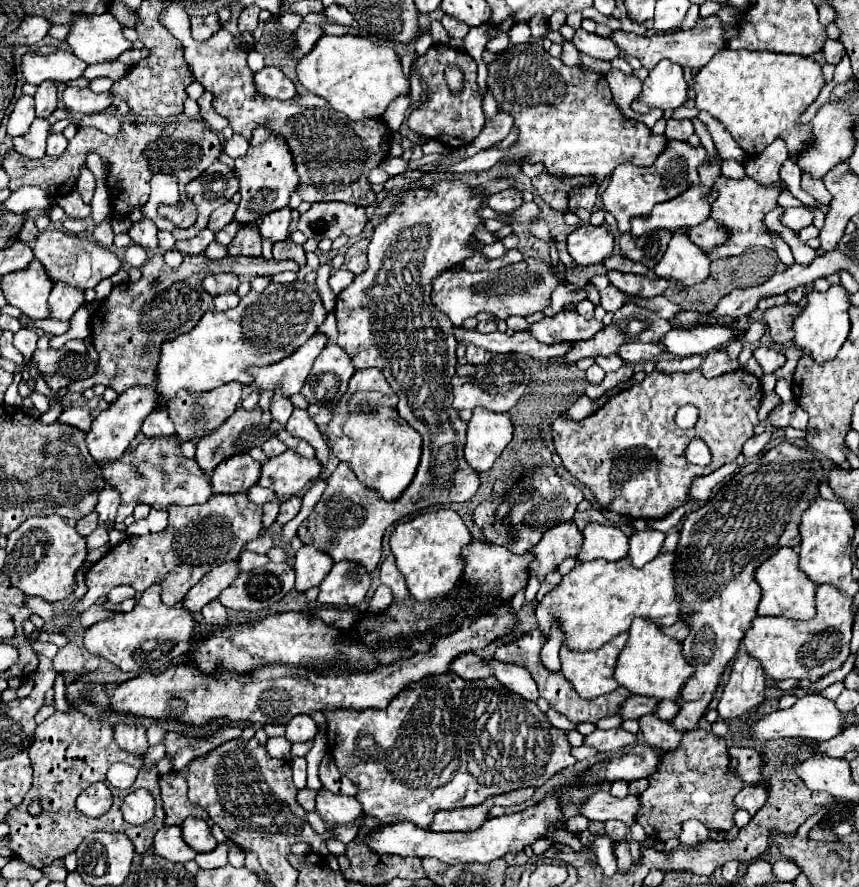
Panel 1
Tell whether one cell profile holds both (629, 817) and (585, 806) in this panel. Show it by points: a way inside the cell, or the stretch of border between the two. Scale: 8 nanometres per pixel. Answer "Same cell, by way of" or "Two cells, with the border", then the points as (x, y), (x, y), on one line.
Same cell, by way of (613, 809)

